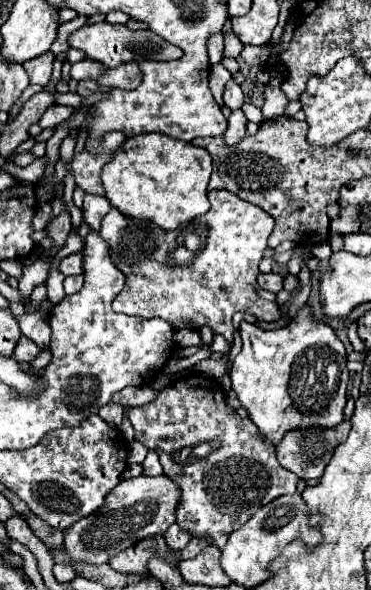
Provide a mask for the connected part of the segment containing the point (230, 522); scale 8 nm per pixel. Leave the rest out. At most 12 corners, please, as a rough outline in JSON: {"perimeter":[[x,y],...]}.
{"perimeter":[[191,375],[125,413],[223,551],[297,489],[257,425]]}

